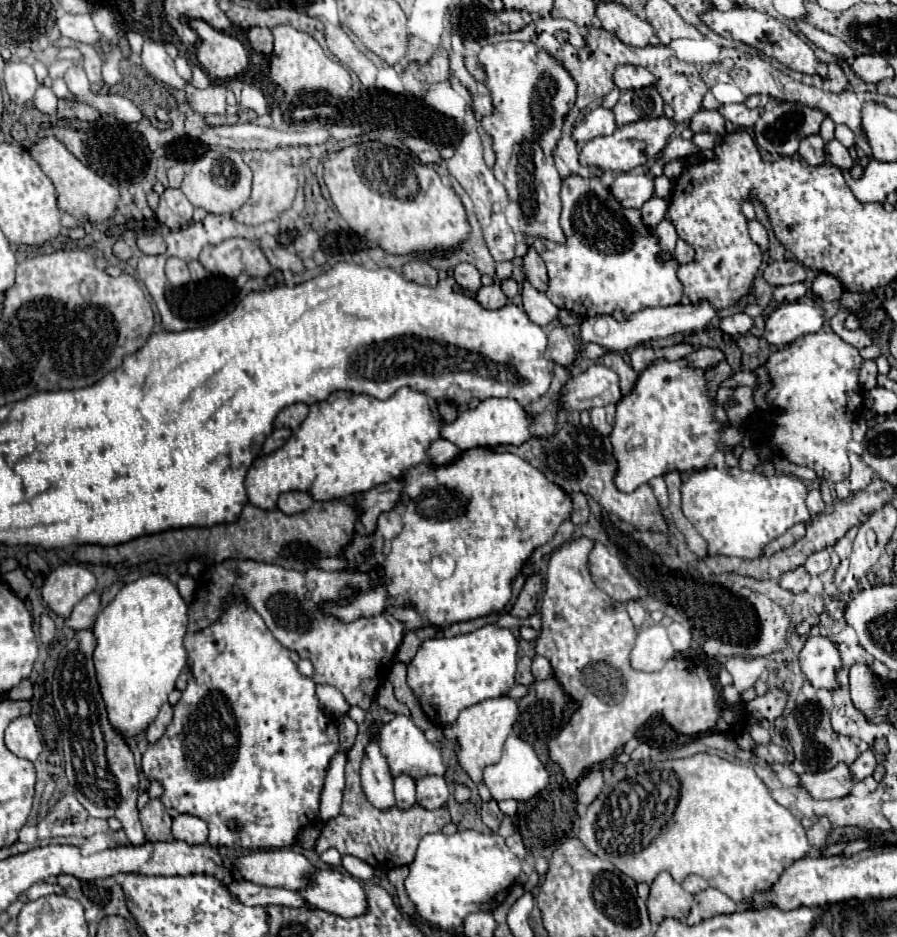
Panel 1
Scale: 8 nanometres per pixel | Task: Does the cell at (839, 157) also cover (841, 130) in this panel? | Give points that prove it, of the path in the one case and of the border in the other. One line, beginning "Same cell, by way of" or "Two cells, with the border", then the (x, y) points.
Two cells, with the border (835, 138), (838, 139), (838, 141), (840, 141), (840, 143), (842, 143), (844, 147), (849, 148)

